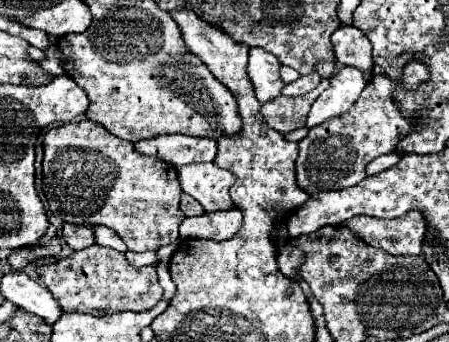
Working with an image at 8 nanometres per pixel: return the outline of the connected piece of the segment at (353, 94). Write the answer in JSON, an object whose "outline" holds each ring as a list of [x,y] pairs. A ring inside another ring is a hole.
{"outline":[[[344,66],[330,78],[328,88],[312,104],[306,120],[306,128],[314,128],[332,116],[340,116],[350,110],[350,106],[360,98],[366,80],[364,74],[354,66]]]}

